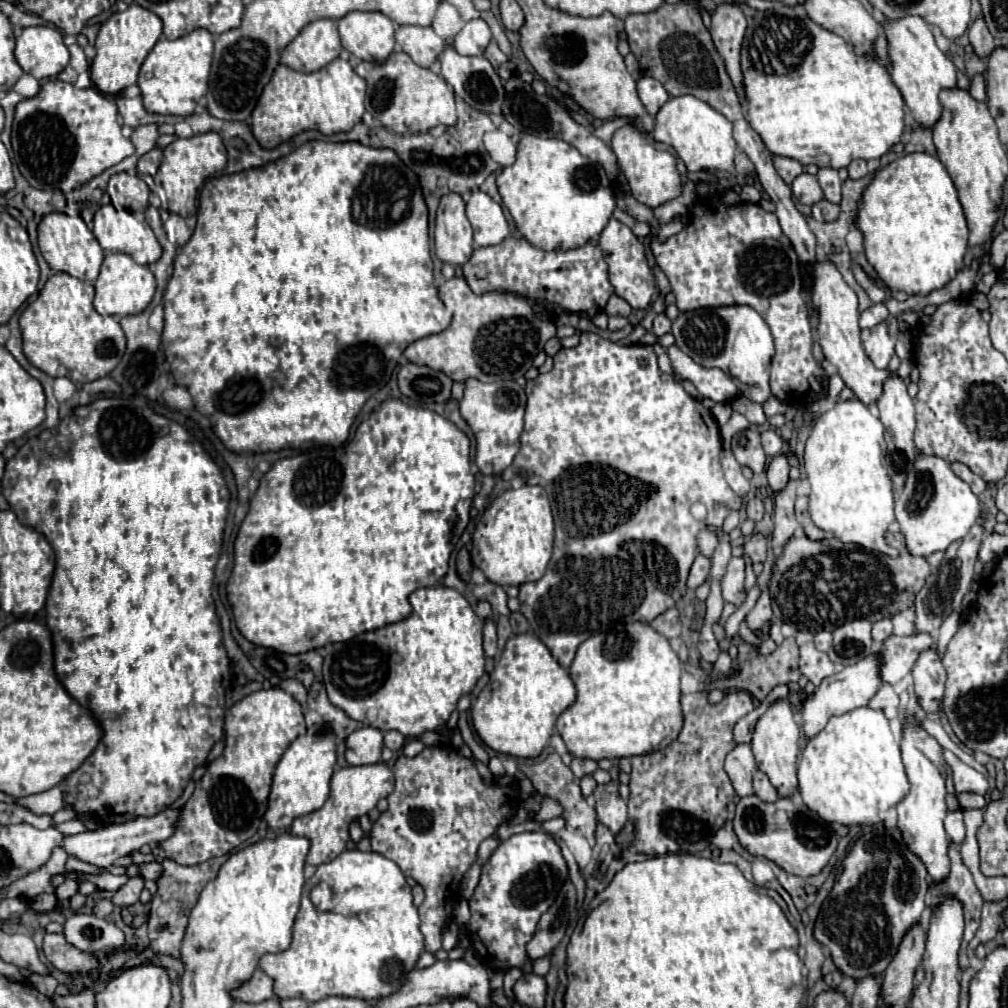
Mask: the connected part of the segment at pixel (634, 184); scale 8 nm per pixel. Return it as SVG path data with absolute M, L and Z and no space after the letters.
M626 124L622 128L618 128L612 136L612 150L618 158L618 166L624 172L630 192L632 196L650 206L650 208L658 208L660 204L680 196L680 174L676 170L676 160L672 154L658 150L654 144L650 144L650 140L646 138L646 134L642 130L638 130L632 124Z

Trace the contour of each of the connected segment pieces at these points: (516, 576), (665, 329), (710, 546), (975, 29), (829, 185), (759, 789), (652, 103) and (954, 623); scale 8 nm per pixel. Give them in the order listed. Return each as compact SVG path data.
M522 484L490 502L472 534L472 562L486 578L500 586L536 582L546 572L554 546L554 520L546 490Z
M658 314L658 316L654 318L654 328L652 328L652 332L660 338L662 334L668 334L668 332L670 332L670 326L672 326L672 322L668 320L668 316L666 316L666 314Z
M704 530L704 532L698 536L698 548L700 548L700 554L704 554L704 556L712 556L716 544L718 544L716 534L712 534L712 532L708 532L708 530Z
M982 18L972 22L972 26L968 28L968 36L970 36L970 44L974 46L974 52L976 52L978 58L988 58L996 50L994 38L988 32L988 28L986 28Z
M820 168L818 170L818 182L824 190L824 198L830 200L830 202L840 202L840 178L838 178L838 172L834 168Z
M760 770L754 774L754 792L760 800L764 802L774 802L778 800L778 790L770 784L770 780L766 778L766 774L762 774Z
M642 76L638 80L638 96L650 116L656 116L658 110L662 108L662 104L670 98L666 88L662 86L662 82L658 82L656 78L650 78L650 76Z
M954 610L954 612L942 622L942 626L940 626L940 630L938 630L938 654L940 654L940 656L944 654L946 644L950 642L950 638L956 634L958 624L960 624L960 612L958 612L958 610Z

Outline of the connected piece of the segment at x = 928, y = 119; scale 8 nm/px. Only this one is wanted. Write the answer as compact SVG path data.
M906 16L902 20L888 20L884 26L884 32L890 46L892 80L904 96L910 116L920 128L934 128L934 124L942 116L942 104L938 100L940 92L958 86L954 62L936 46L930 26L918 16Z

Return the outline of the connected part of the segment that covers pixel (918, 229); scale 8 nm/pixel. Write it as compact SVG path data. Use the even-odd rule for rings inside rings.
M906 154L876 170L870 184L862 192L854 226L864 234L864 254L868 264L892 290L924 296L932 290L944 288L958 274L958 270L962 270L964 254L968 250L968 226L952 178L936 156Z

